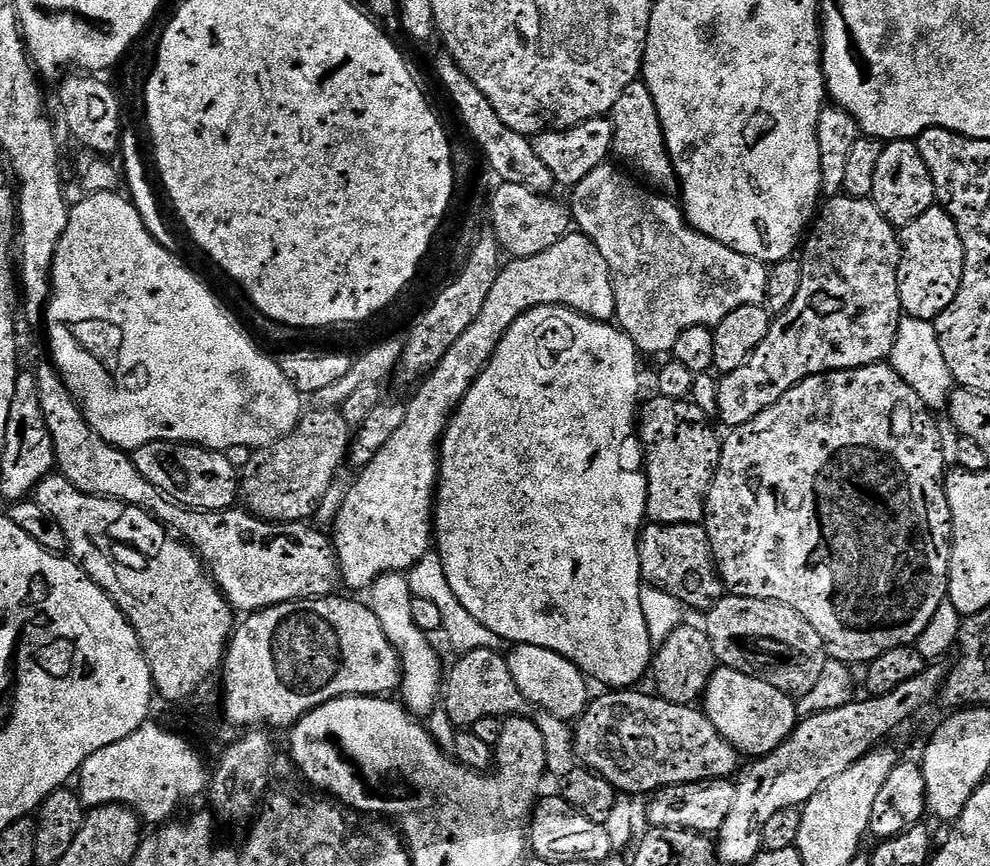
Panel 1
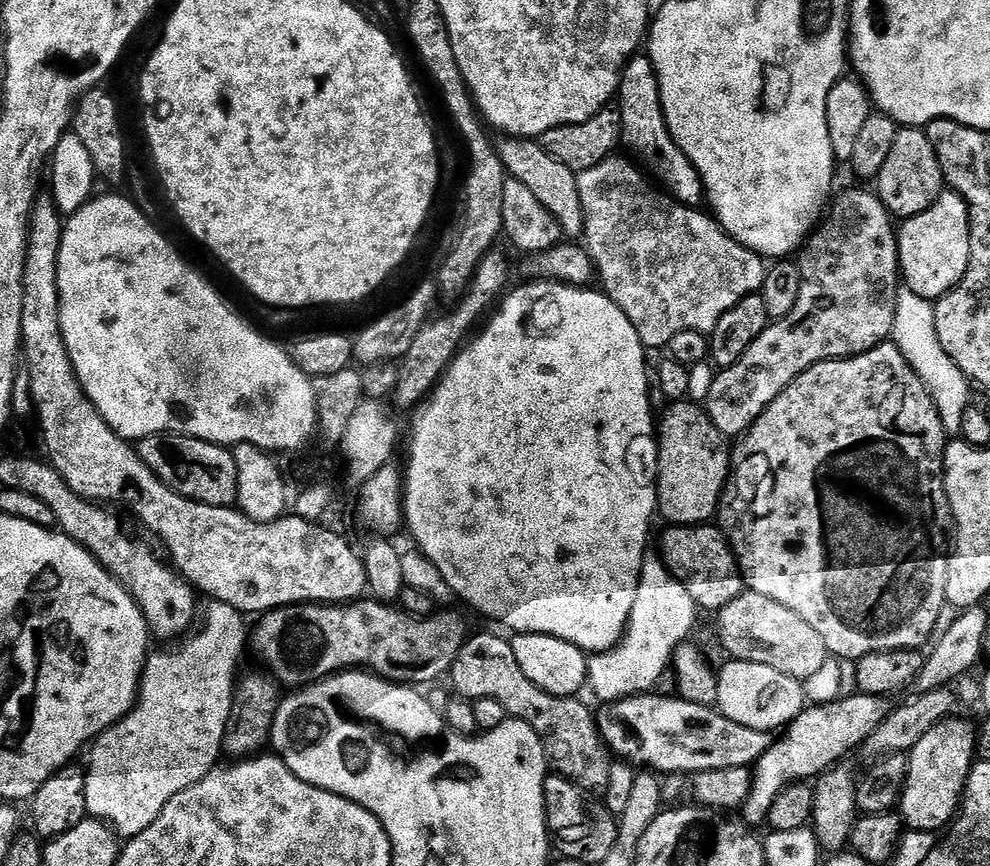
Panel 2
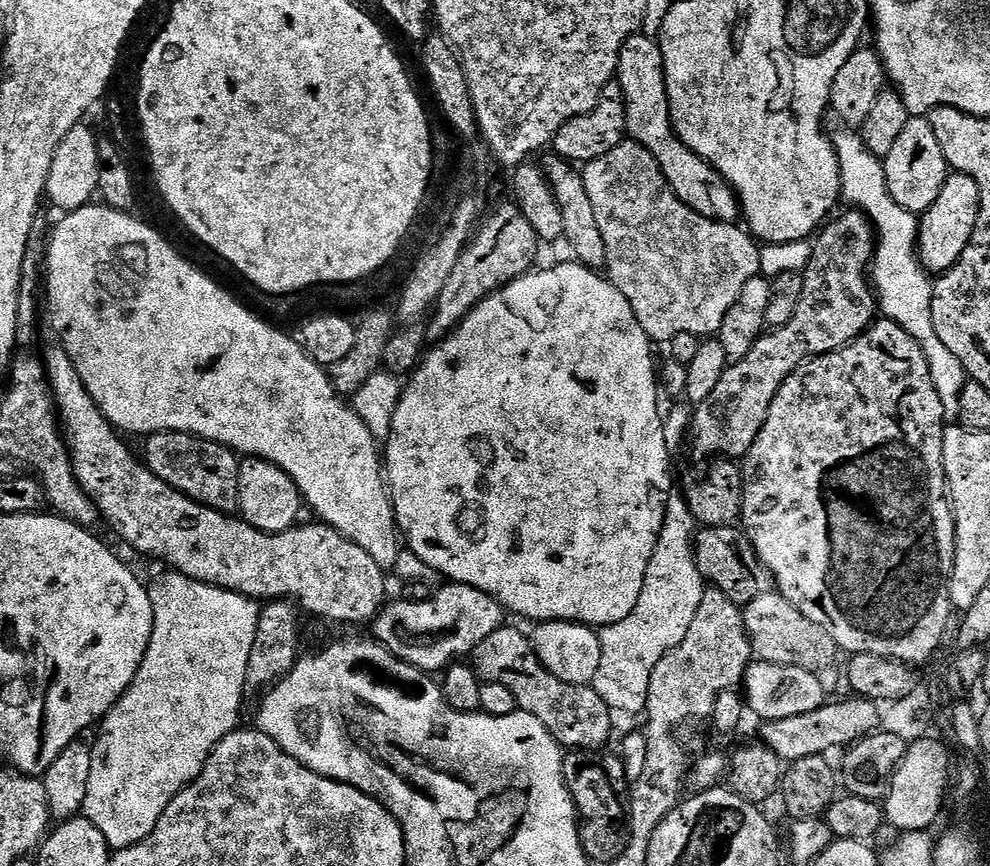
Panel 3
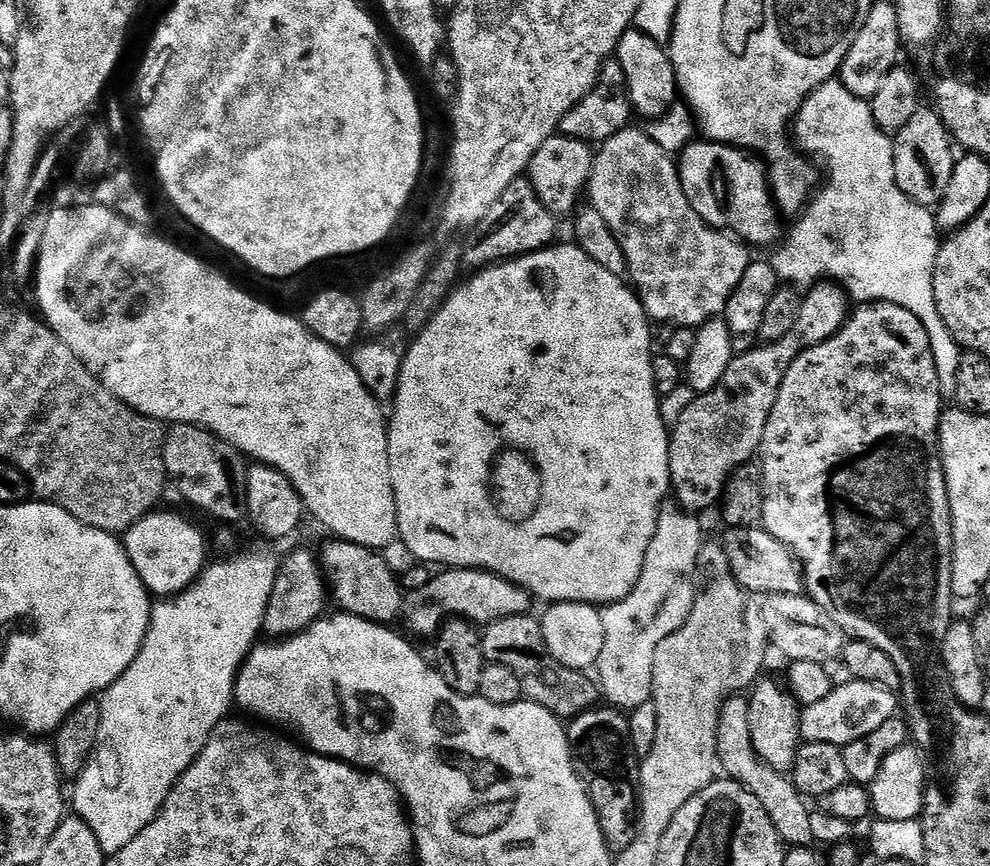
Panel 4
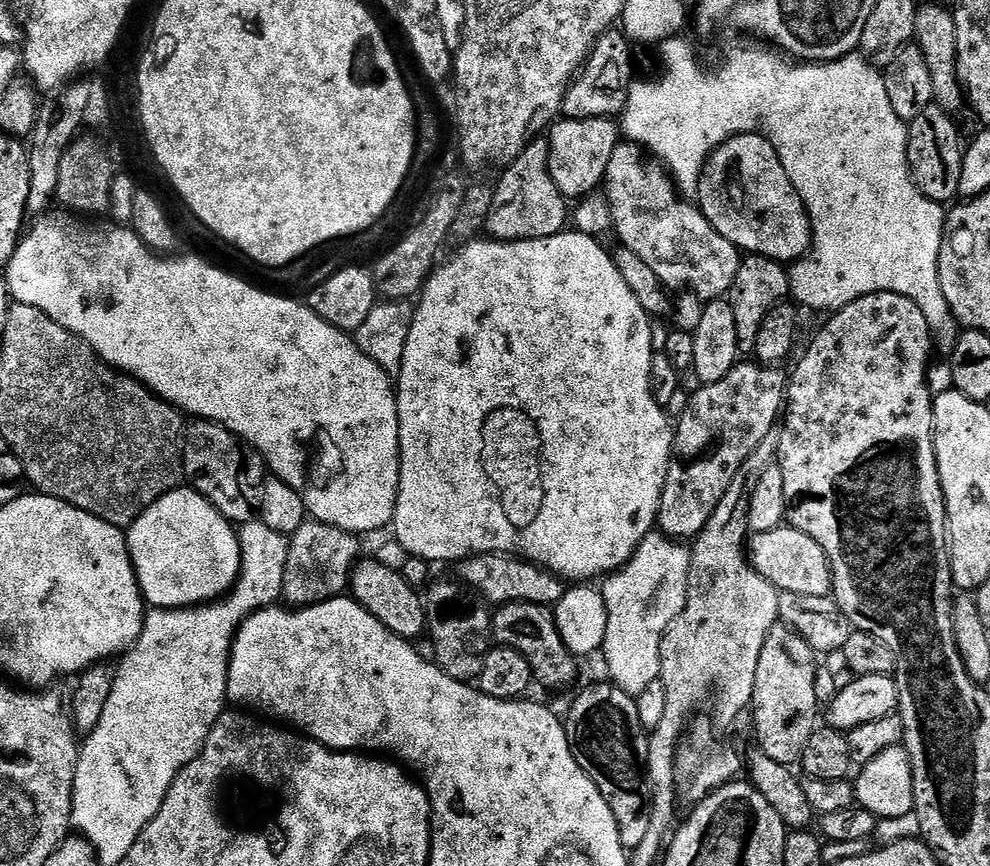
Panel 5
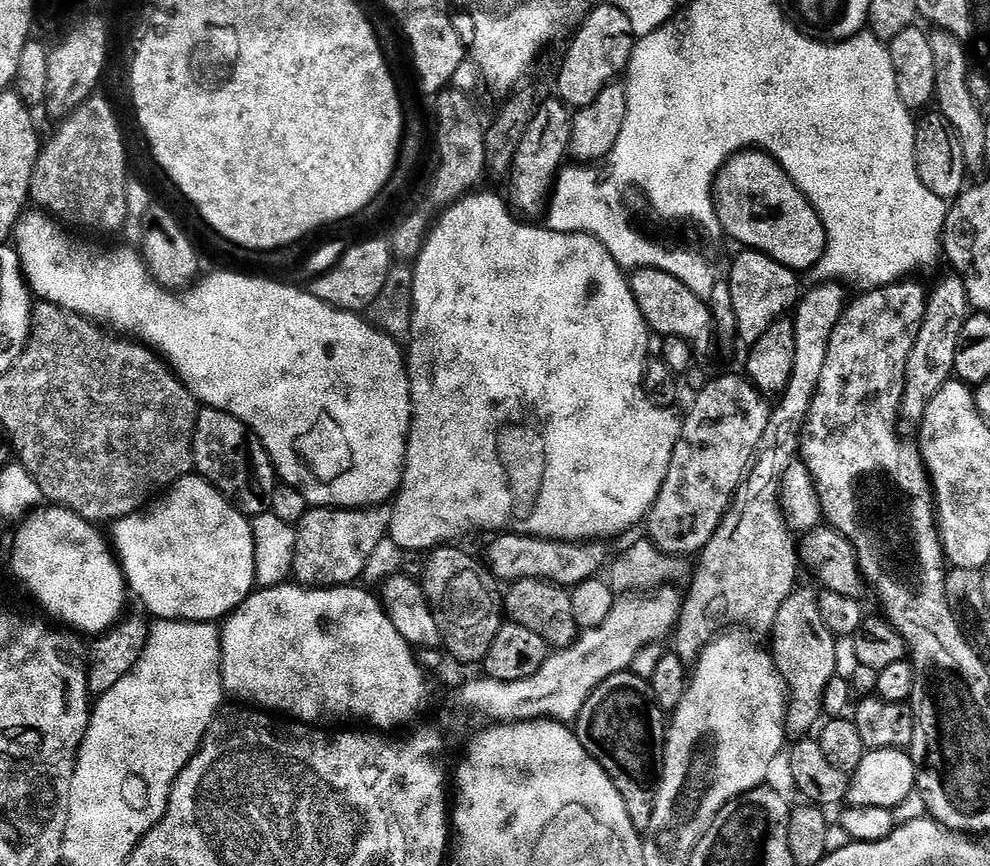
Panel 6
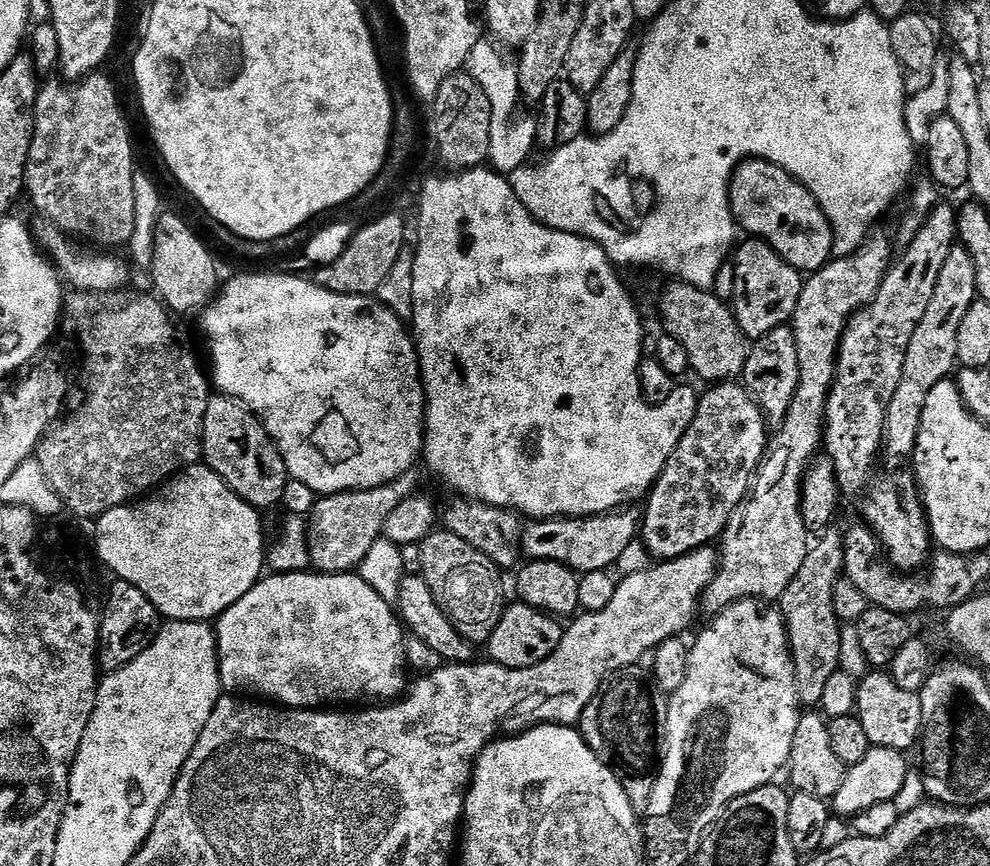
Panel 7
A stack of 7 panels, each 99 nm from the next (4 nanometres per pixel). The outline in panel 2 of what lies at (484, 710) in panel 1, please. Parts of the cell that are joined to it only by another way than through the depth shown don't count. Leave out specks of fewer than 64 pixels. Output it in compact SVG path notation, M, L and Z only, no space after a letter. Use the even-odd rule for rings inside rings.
M480 632L477 636L469 635L465 639L464 646L458 658L452 663L450 681L456 687L455 695L469 702L475 702L482 698L494 698L506 706L509 717L513 720L524 720L533 730L540 735L540 740L544 744L544 752L548 755L548 763L553 773L564 776L571 784L585 793L603 793L610 786L610 770L614 763L613 753L608 751L608 746L596 725L596 712L588 709L586 705L576 696L555 696L546 694L526 674L522 671L522 666L518 666L518 658L514 656L511 639L503 640L500 636L495 636L492 632Z

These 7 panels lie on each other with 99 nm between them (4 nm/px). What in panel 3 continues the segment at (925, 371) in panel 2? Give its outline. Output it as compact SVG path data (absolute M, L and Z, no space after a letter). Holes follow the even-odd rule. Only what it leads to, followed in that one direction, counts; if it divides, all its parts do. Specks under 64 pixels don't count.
M852 130L841 131L834 136L834 143L836 157L840 159L840 187L843 199L849 200L852 203L849 205L853 209L865 212L872 222L872 227L876 229L876 254L872 258L870 279L878 297L879 311L887 319L902 326L902 330L906 330L918 342L918 346L922 346L926 362L930 366L930 378L934 378L934 390L938 390L938 398L942 398L945 417L959 417L958 398L962 398L962 390L970 377L965 372L962 362L958 362L958 358L954 358L954 353L942 343L942 338L938 338L938 330L934 330L933 281L928 269L920 263L917 213L908 212L902 206L898 206L894 198L890 198L881 157L875 156L864 145L863 135Z

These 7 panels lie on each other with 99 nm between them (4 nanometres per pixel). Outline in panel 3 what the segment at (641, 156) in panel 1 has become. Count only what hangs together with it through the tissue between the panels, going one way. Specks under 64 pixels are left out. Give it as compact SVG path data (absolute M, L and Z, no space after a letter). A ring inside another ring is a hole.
M643 34L631 36L620 51L614 80L617 85L620 83L619 95L626 110L627 135L654 154L670 190L674 190L674 194L678 194L680 201L690 206L690 210L702 214L708 220L719 220L722 224L739 221L742 209L731 184L676 137L666 94L664 55L659 43Z

